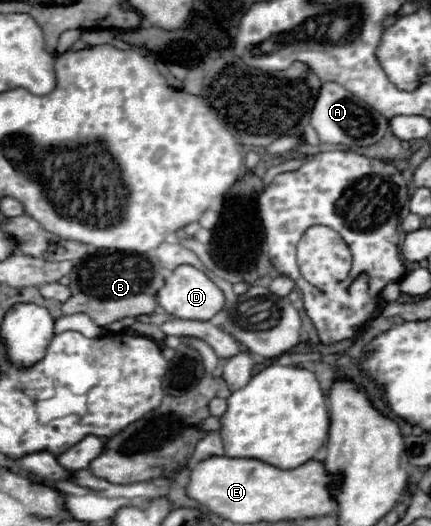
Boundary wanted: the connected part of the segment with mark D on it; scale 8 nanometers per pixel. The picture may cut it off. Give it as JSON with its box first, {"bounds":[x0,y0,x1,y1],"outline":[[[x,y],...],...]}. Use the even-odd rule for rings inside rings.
{"bounds":[157,265,225,321],"outline":[[[191,265],[177,267],[167,279],[163,289],[157,293],[157,303],[171,315],[179,319],[195,319],[195,321],[209,321],[213,315],[217,315],[225,307],[225,295],[223,291],[199,269]]]}

